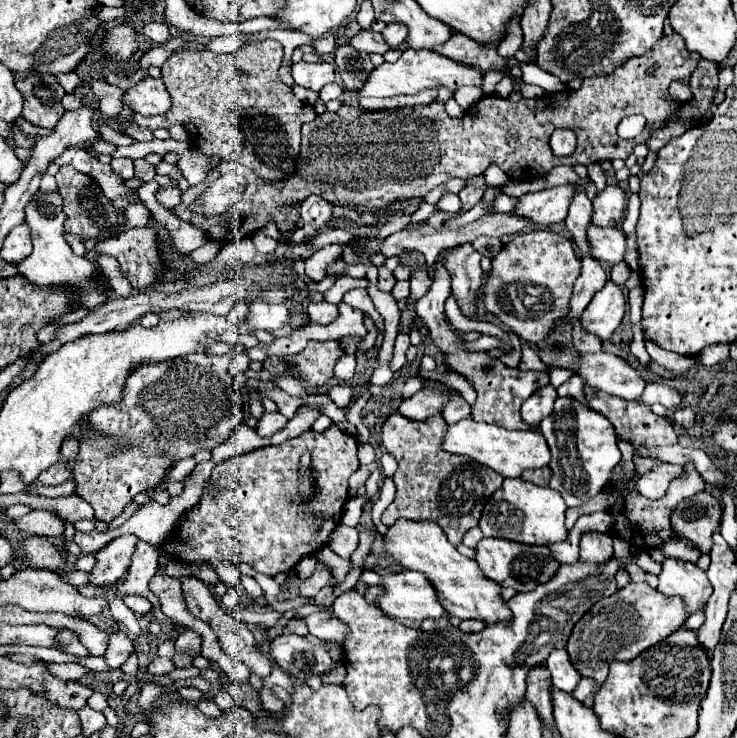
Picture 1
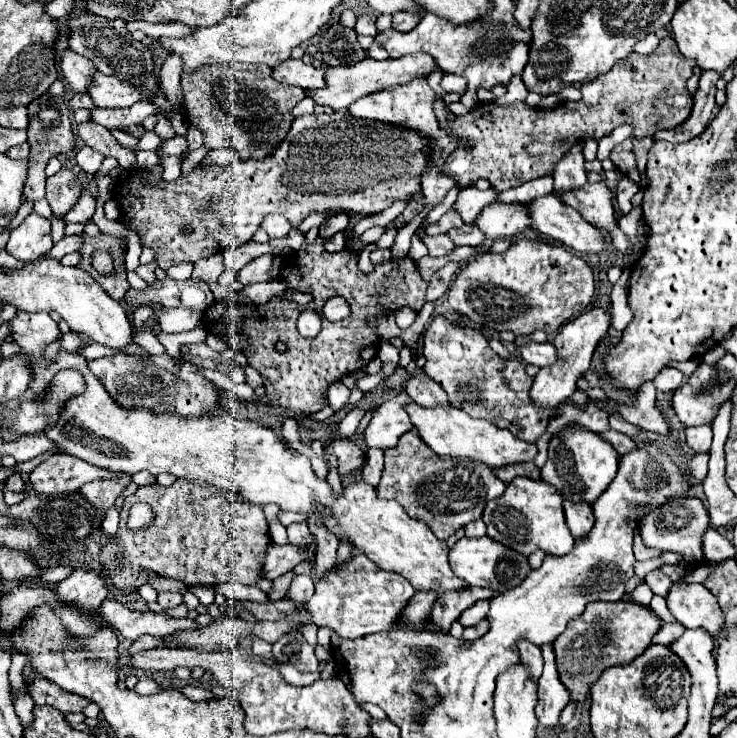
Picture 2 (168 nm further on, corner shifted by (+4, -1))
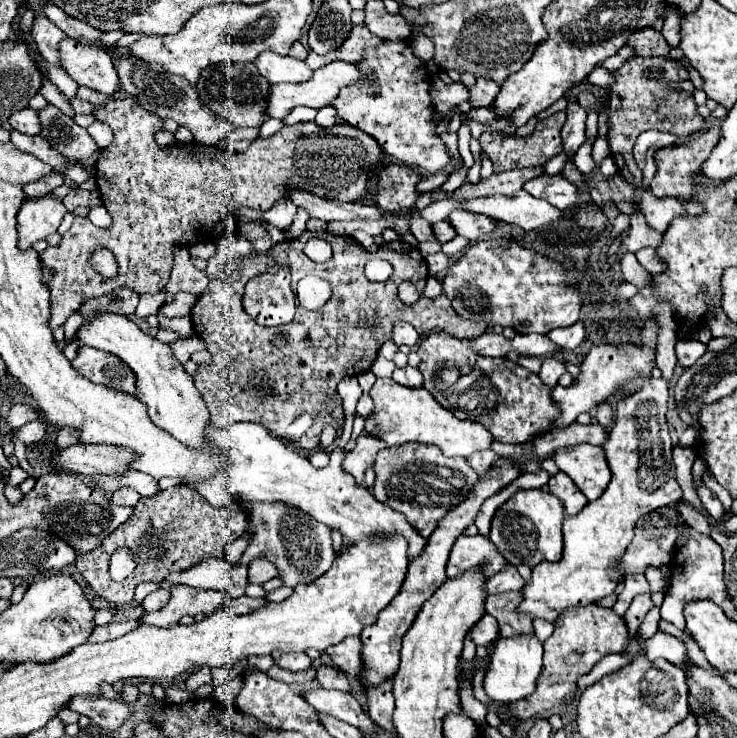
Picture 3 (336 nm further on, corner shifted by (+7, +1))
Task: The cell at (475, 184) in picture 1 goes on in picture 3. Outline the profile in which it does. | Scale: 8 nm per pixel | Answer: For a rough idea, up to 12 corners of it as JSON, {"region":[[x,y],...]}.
{"region":[[444,220],[432,224],[432,232],[440,244],[456,236],[454,228]]}

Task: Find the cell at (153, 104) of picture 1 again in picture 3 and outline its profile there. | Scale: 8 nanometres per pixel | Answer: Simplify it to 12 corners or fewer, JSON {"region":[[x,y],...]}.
{"region":[[64,38],[60,66],[78,86],[120,88],[106,50]]}

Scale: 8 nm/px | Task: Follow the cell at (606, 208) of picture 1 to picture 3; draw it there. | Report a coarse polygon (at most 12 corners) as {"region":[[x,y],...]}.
{"region":[[560,174],[534,178],[522,188],[558,210],[574,210],[576,186]]}

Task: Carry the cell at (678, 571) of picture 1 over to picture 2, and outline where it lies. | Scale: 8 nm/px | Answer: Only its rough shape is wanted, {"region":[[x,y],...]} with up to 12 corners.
{"region":[[673,582],[665,600],[685,628],[721,632],[721,608],[703,584]]}

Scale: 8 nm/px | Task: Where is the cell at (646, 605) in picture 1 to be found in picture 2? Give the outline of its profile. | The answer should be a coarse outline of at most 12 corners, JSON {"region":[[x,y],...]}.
{"region":[[623,598],[589,604],[553,642],[583,702],[605,668],[651,646],[663,620]]}

